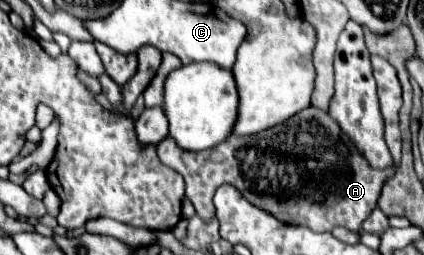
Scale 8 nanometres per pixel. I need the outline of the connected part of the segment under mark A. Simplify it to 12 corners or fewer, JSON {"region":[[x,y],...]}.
{"region":[[371,55],[391,169],[329,115],[159,159],[203,221],[229,183],[283,223],[359,231],[401,161],[401,85]]}

